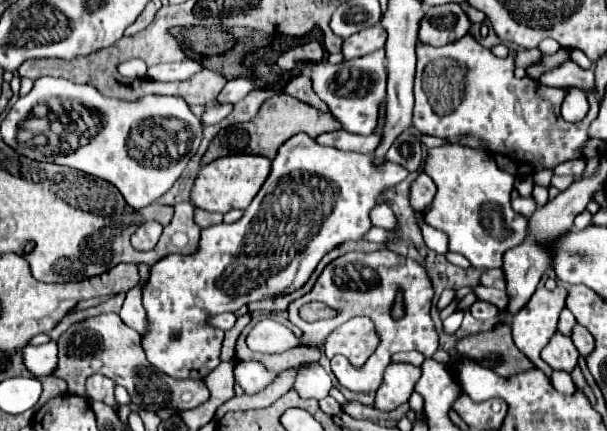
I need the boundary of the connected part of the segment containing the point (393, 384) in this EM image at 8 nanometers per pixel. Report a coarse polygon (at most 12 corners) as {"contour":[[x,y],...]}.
{"contour":[[391,363],[377,389],[375,405],[395,409],[407,401],[421,369]]}

